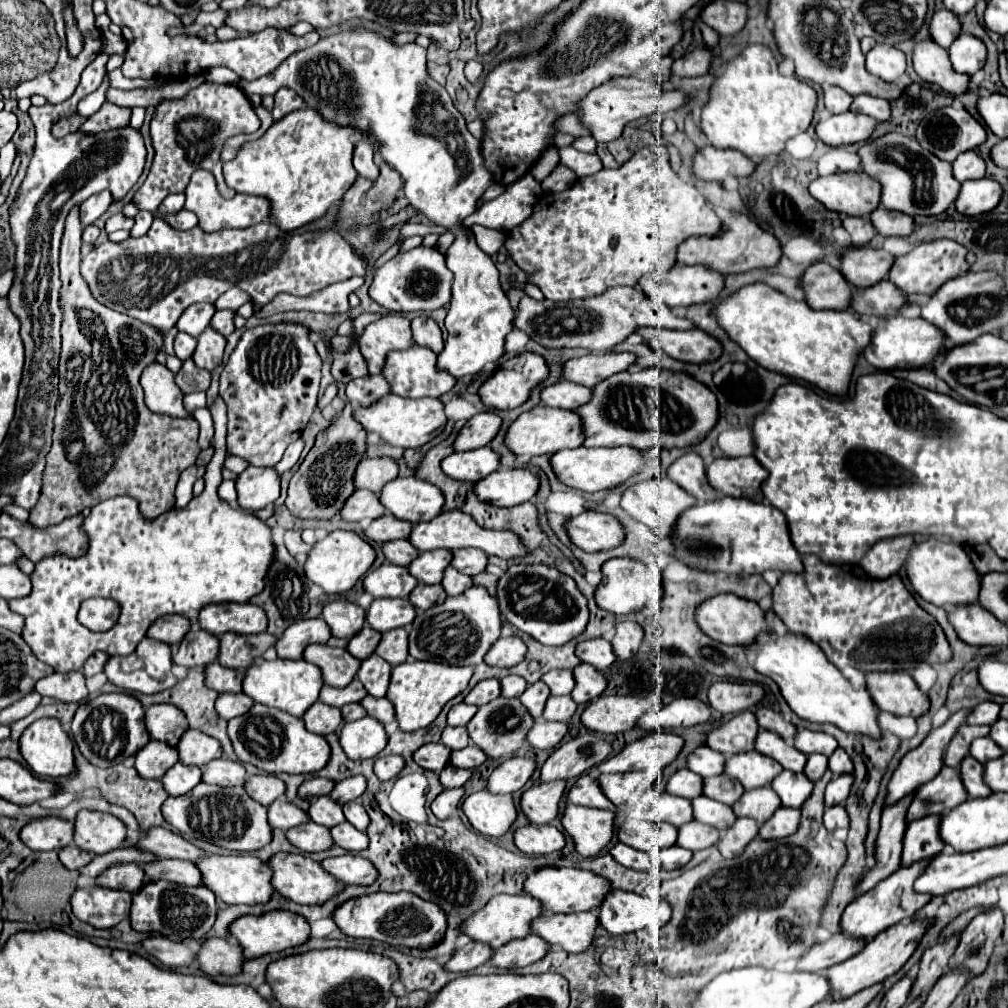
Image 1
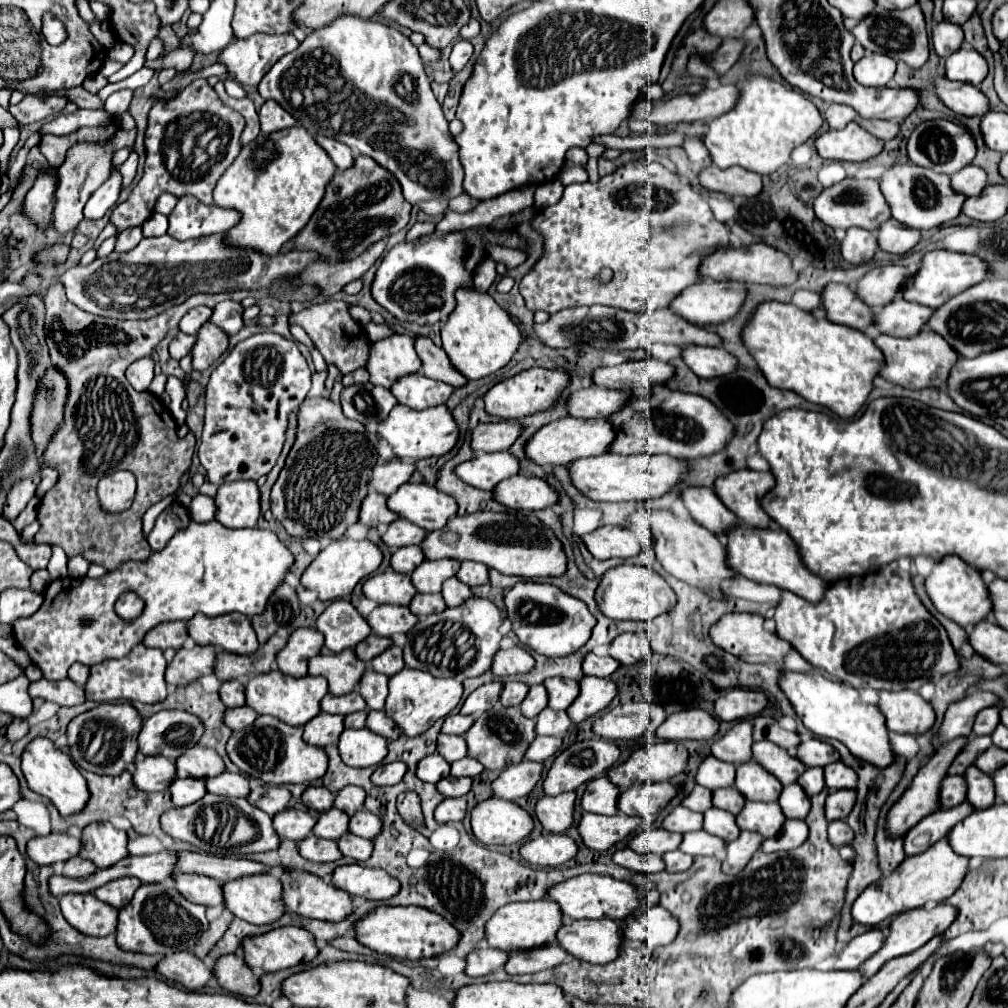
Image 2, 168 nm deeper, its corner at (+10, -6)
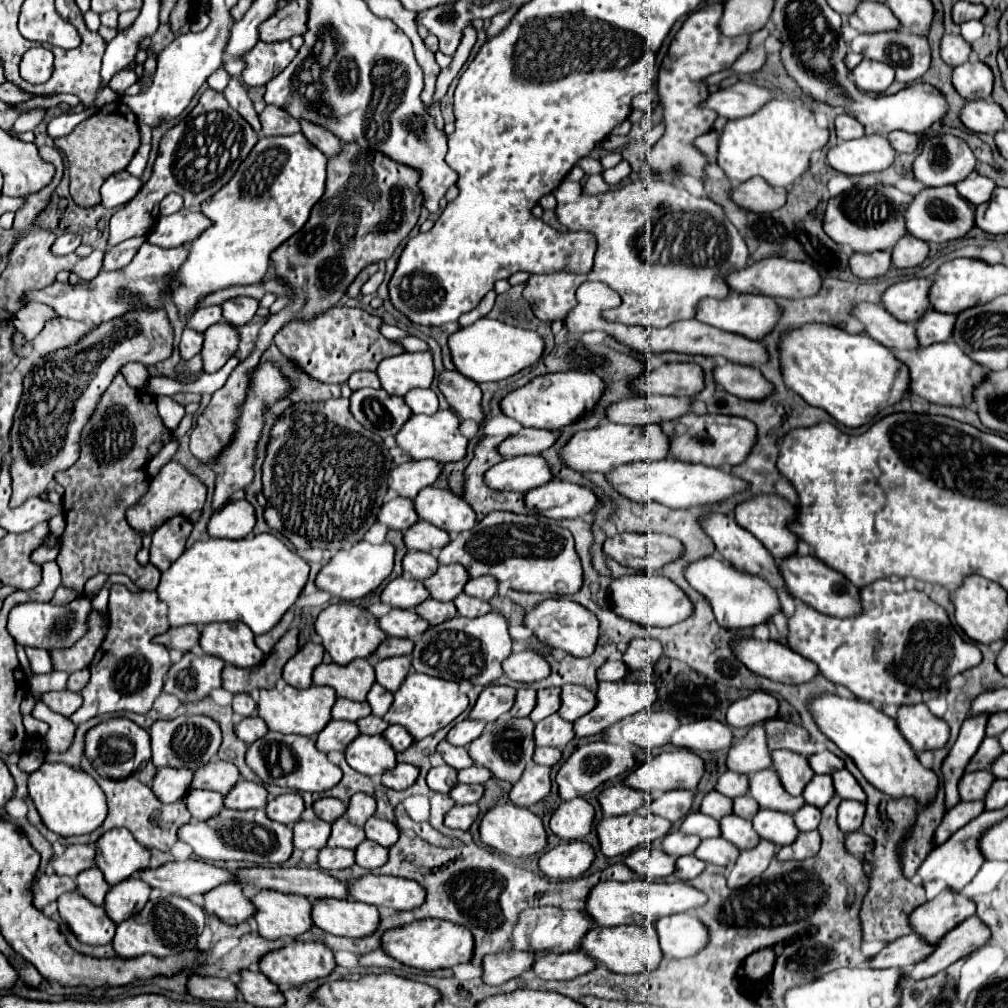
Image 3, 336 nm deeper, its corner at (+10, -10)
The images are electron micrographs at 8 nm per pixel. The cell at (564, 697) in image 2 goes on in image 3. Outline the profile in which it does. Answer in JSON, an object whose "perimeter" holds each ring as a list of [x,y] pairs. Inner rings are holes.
{"perimeter":[[[565,684],[561,686],[561,708],[559,716],[563,720],[575,722],[579,716],[587,714],[595,706],[595,694],[583,686]]]}

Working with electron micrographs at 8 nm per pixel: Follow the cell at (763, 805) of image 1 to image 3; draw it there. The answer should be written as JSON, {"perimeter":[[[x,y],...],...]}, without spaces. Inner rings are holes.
{"perimeter":[[[761,808],[751,822],[753,822],[753,830],[761,838],[773,842],[779,848],[783,844],[791,844],[791,840],[795,840],[795,836],[799,834],[799,830],[795,828],[795,822],[791,820],[791,814],[787,812]]]}

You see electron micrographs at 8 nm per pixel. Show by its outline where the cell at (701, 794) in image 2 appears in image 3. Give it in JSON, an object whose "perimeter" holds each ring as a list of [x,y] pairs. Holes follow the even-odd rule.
{"perimeter":[[[711,790],[711,792],[703,798],[703,802],[701,802],[701,806],[699,806],[699,812],[707,814],[707,816],[711,816],[711,818],[715,818],[715,820],[719,820],[719,818],[731,814],[731,800],[729,800],[727,796]]]}

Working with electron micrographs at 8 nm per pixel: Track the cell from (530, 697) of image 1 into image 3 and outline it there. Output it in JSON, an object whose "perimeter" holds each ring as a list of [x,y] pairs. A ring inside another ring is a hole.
{"perimeter":[[[545,688],[537,692],[537,704],[533,708],[533,712],[529,714],[529,718],[533,722],[539,722],[551,714],[555,714],[559,710],[559,692],[561,688]]]}

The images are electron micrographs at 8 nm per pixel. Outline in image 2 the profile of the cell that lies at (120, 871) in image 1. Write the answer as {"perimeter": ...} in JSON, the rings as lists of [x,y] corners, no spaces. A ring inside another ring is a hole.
{"perimeter":[[[117,878],[113,882],[107,882],[105,886],[95,890],[95,896],[105,902],[111,904],[113,908],[121,910],[123,906],[127,906],[135,894],[135,890],[141,886],[141,882],[137,878]]]}

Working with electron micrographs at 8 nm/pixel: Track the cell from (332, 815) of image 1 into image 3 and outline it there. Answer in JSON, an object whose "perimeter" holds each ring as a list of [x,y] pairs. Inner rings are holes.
{"perimeter":[[[341,816],[341,818],[337,818],[333,824],[331,824],[331,836],[329,836],[329,840],[327,840],[327,846],[331,846],[331,848],[335,848],[335,846],[339,846],[339,848],[355,848],[357,844],[361,844],[365,840],[365,832],[363,832],[363,828],[359,828],[359,826],[353,826],[349,820],[347,820],[347,816]]]}

